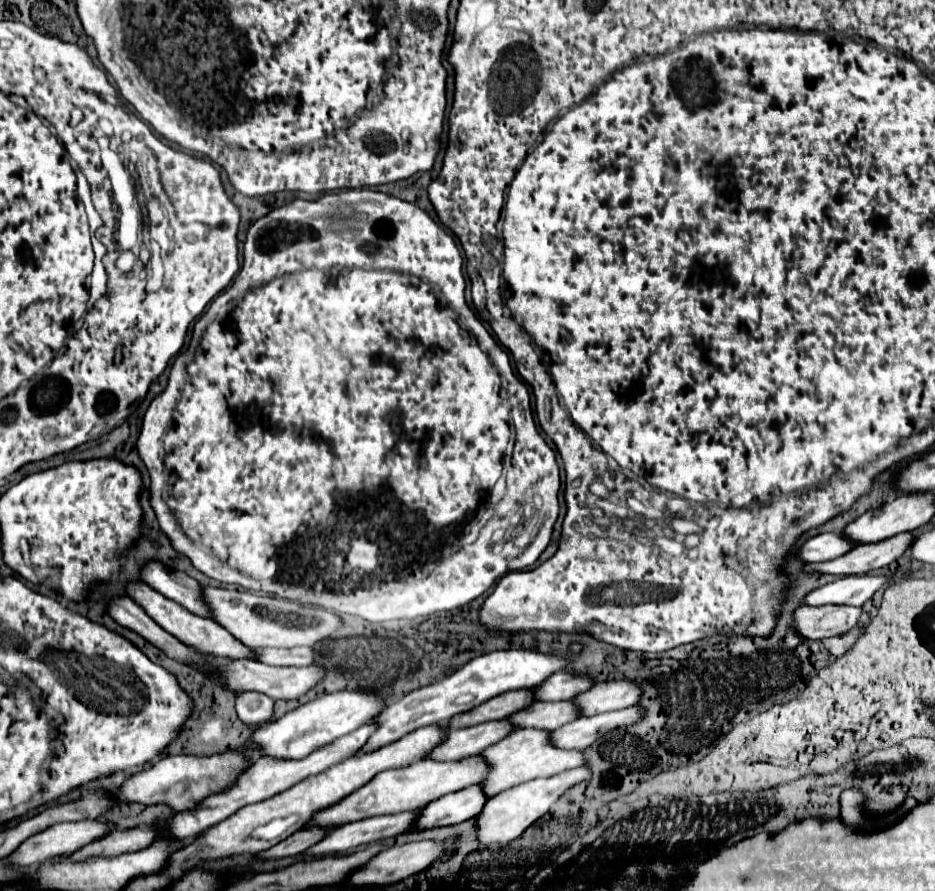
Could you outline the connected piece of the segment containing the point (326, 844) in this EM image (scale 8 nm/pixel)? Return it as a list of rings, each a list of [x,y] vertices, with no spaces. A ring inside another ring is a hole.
[[[423,808],[409,810],[409,812],[399,812],[399,814],[385,814],[385,816],[373,816],[373,818],[363,818],[357,822],[343,824],[335,828],[323,842],[319,842],[311,854],[341,854],[347,850],[353,850],[361,844],[373,844],[389,836],[397,836],[407,832],[421,814]]]

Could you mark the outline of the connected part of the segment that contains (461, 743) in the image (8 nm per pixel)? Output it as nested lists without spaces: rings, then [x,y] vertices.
[[[495,720],[495,722],[483,722],[477,726],[451,730],[451,738],[431,754],[431,758],[441,760],[459,760],[471,754],[479,754],[485,748],[493,746],[495,742],[501,742],[509,734],[513,734],[517,728],[509,720]]]

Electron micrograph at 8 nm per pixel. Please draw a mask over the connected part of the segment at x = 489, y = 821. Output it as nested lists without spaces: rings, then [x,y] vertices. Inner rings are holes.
[[[579,766],[575,770],[567,770],[567,772],[559,774],[559,776],[531,780],[531,782],[519,784],[519,786],[515,786],[511,790],[505,790],[503,794],[491,796],[487,800],[487,806],[479,814],[479,840],[481,842],[505,844],[505,842],[511,842],[511,840],[519,838],[533,822],[537,822],[539,818],[543,818],[551,810],[551,806],[557,802],[557,798],[561,798],[575,784],[589,782],[591,776],[593,774],[591,774],[589,766]]]

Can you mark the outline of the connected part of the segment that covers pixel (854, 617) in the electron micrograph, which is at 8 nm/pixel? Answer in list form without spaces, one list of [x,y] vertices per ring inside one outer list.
[[[801,606],[795,610],[795,628],[805,638],[831,638],[849,632],[861,616],[863,608],[857,606]]]

